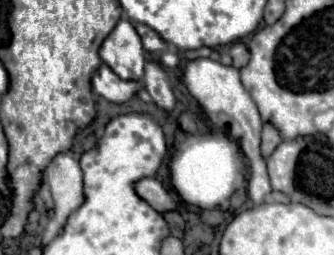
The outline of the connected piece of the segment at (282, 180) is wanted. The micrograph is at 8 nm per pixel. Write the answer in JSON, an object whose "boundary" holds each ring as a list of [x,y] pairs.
{"boundary":[[[284,140],[268,158],[268,174],[274,190],[286,192],[286,194],[296,190],[294,174],[296,174],[300,150],[302,148],[296,140]]]}

